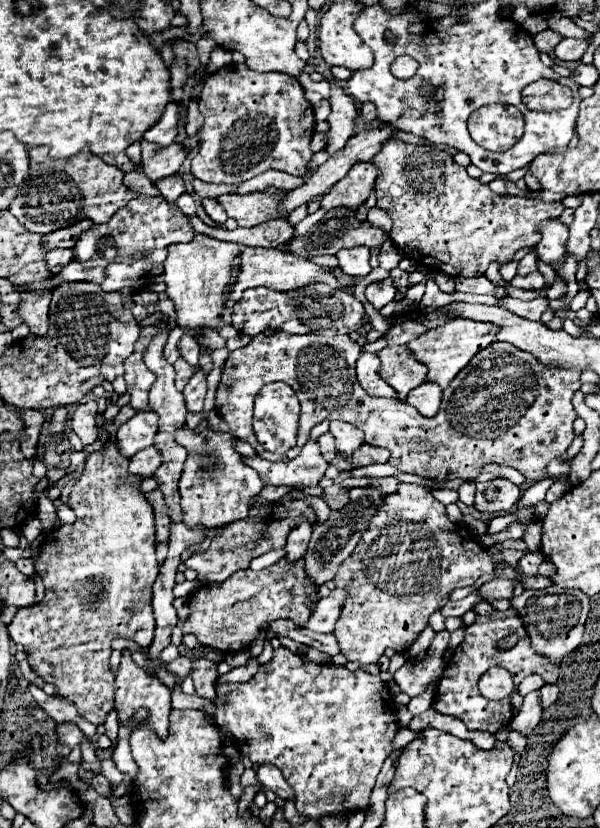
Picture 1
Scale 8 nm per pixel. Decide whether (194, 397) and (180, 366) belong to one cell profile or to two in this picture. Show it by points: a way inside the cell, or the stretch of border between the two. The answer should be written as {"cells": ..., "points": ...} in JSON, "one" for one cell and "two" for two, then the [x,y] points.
{"cells":"two","points":[[182,391],[185,388],[185,385],[187,385],[187,383],[191,380],[191,377],[193,377],[193,375],[195,374],[196,369]]}

